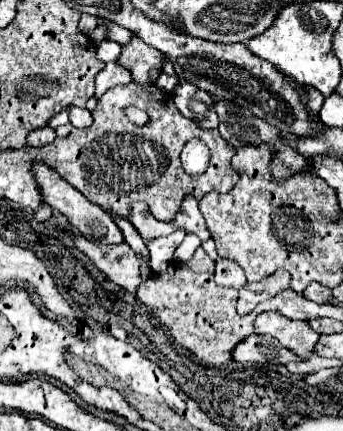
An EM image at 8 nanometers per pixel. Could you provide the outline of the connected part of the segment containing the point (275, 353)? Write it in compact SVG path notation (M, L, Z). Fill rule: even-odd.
M253 334L245 342L237 344L233 350L233 360L237 362L257 362L257 364L289 364L289 362L301 362L305 358L295 356L291 350L283 348L265 334Z

